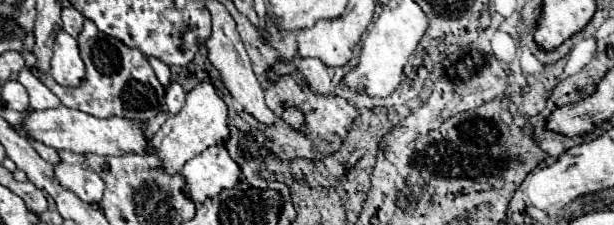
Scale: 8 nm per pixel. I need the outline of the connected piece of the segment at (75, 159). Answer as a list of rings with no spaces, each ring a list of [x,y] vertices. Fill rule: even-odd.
[[[57,151],[59,163],[55,165],[55,179],[63,189],[73,191],[81,201],[89,205],[101,205],[101,197],[105,191],[103,179],[85,165],[83,153]]]

